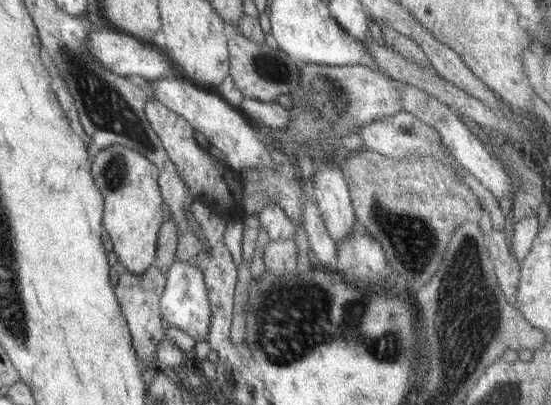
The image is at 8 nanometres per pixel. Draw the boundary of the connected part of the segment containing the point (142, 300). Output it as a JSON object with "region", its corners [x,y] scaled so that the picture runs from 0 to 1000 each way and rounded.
{"region":[[[272,657],[263,674],[249,679],[238,669],[227,669],[220,681],[207,721],[216,746],[221,775],[232,798],[245,877],[252,886],[254,906],[263,914],[270,896],[281,886],[281,867],[287,847],[299,832],[301,795],[292,783],[290,738],[299,709],[299,674]]]}

